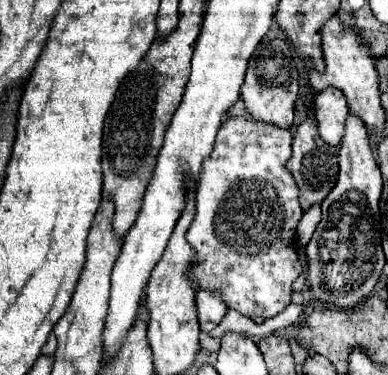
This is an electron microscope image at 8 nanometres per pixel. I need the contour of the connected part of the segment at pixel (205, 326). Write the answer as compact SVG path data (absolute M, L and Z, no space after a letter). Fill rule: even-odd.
M207 291L197 293L197 317L199 317L199 327L203 333L209 333L219 325L227 311L227 305L221 299L215 299L215 295Z

